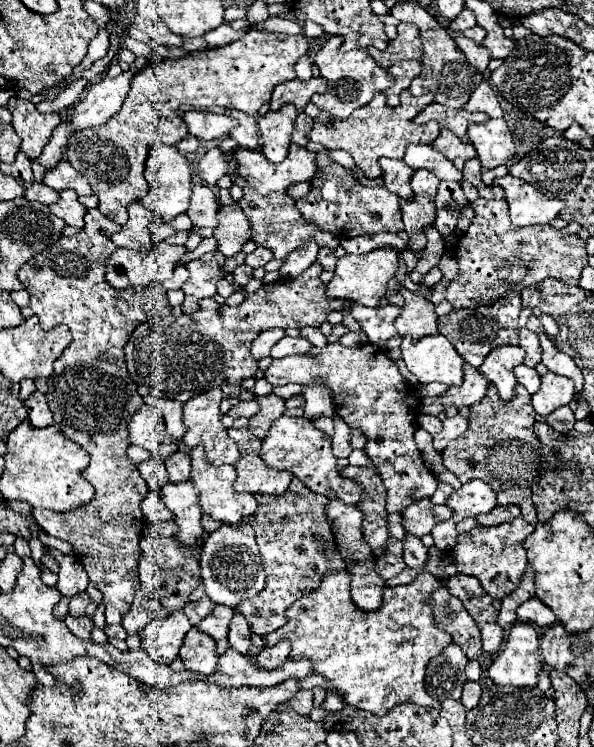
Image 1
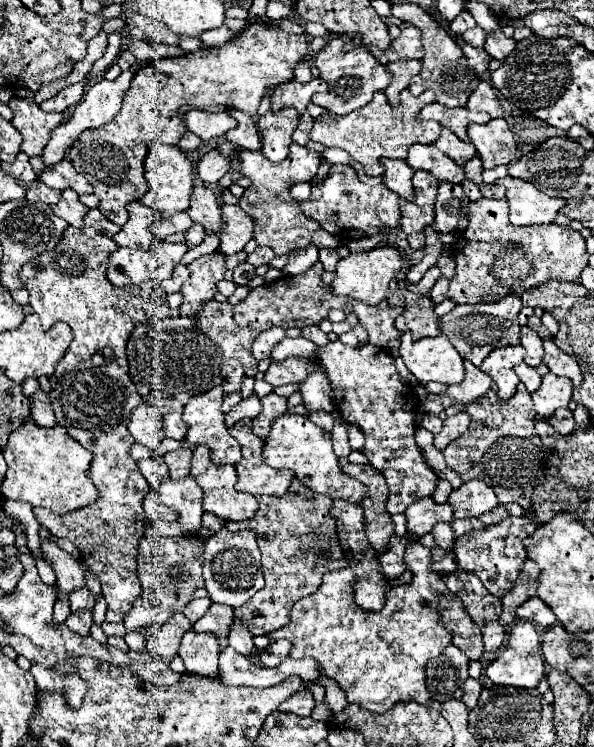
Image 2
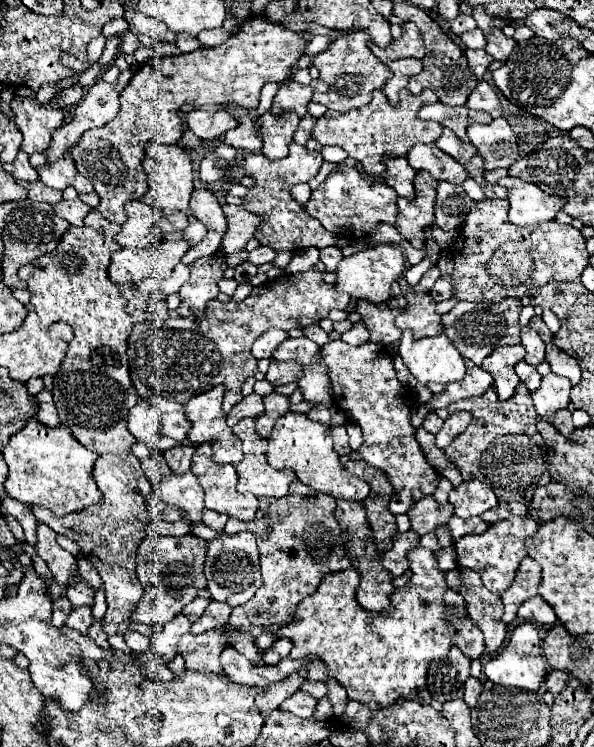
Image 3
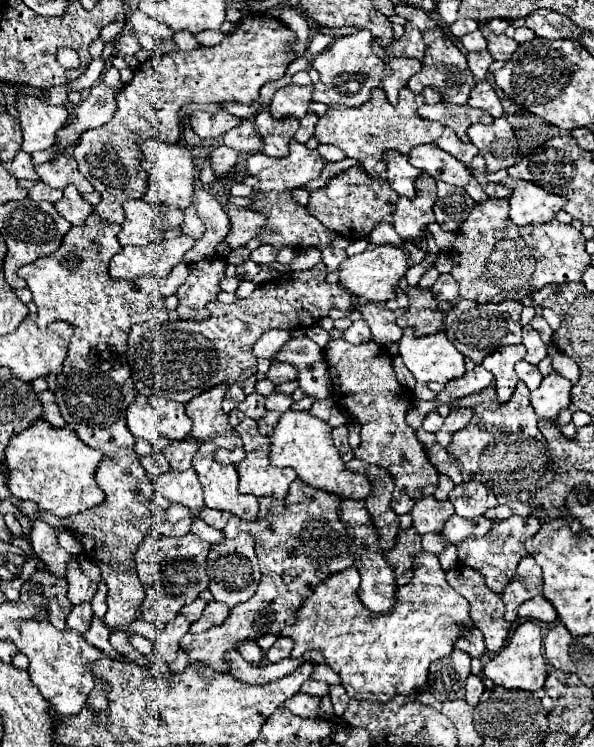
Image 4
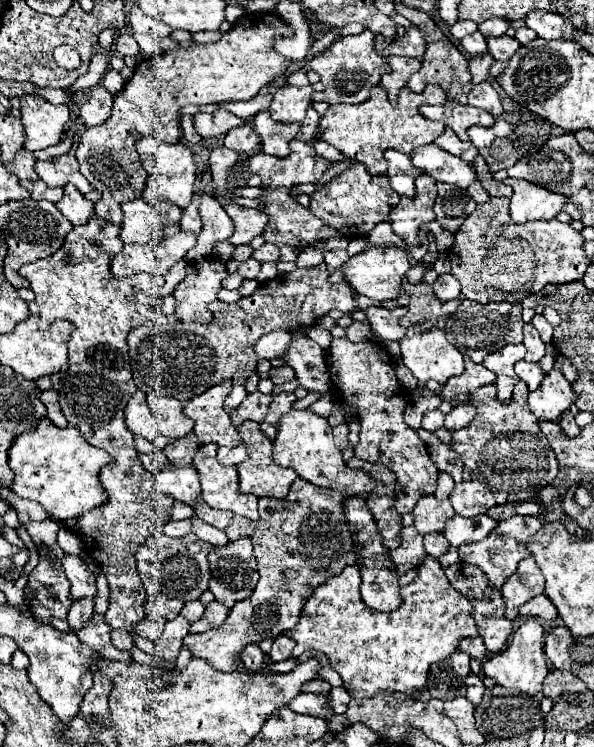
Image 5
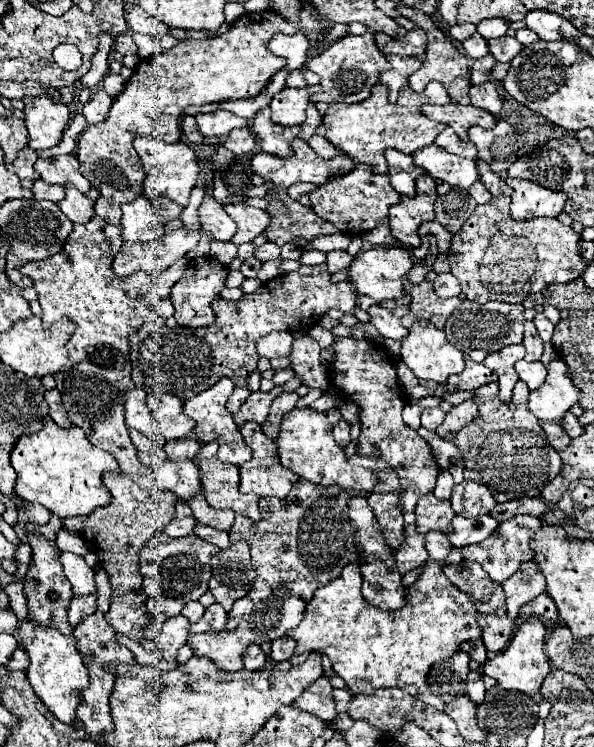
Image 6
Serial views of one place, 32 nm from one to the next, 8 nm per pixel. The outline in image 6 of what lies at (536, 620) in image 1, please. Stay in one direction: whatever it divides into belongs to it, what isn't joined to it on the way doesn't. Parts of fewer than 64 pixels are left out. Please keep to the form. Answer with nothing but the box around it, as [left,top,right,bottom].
[520,594,558,620]

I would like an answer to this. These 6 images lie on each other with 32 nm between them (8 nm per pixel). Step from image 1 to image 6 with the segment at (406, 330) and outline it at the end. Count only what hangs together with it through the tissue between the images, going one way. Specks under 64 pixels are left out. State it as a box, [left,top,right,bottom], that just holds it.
[402,280,460,328]

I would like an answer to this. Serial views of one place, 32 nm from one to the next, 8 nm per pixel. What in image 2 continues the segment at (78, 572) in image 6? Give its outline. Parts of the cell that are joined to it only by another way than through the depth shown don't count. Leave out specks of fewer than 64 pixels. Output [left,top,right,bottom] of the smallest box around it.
[70,588,94,612]

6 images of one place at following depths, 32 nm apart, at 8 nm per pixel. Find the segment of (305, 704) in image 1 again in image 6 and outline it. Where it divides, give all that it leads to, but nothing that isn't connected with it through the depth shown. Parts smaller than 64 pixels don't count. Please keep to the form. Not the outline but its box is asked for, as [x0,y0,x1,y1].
[292,692,336,722]

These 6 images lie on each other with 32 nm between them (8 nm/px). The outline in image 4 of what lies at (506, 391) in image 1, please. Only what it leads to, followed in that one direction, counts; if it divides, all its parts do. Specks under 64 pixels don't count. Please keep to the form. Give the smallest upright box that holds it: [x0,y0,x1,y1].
[482,344,526,402]

